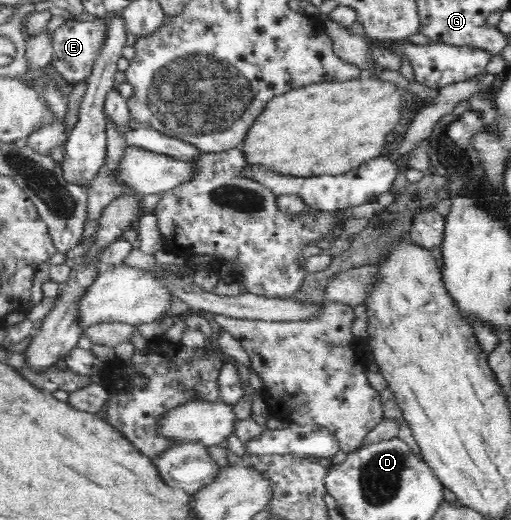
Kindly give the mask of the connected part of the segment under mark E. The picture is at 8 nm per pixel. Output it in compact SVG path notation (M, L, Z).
M108 17L97 18L96 21L66 20L66 23L53 33L53 54L50 58L53 69L71 85L75 85L78 78L86 79L104 47L107 31Z

